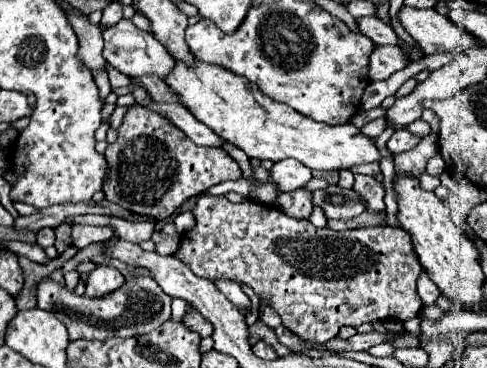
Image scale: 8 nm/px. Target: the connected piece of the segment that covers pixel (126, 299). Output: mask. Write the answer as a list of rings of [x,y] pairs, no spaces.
[[[135,277],[131,283],[125,283],[123,289],[111,293],[111,297],[101,299],[77,297],[51,279],[43,279],[37,285],[37,307],[55,313],[55,317],[67,325],[71,339],[105,341],[117,335],[121,339],[141,337],[149,335],[171,319],[171,297],[163,293],[163,289],[159,289],[151,277]]]

